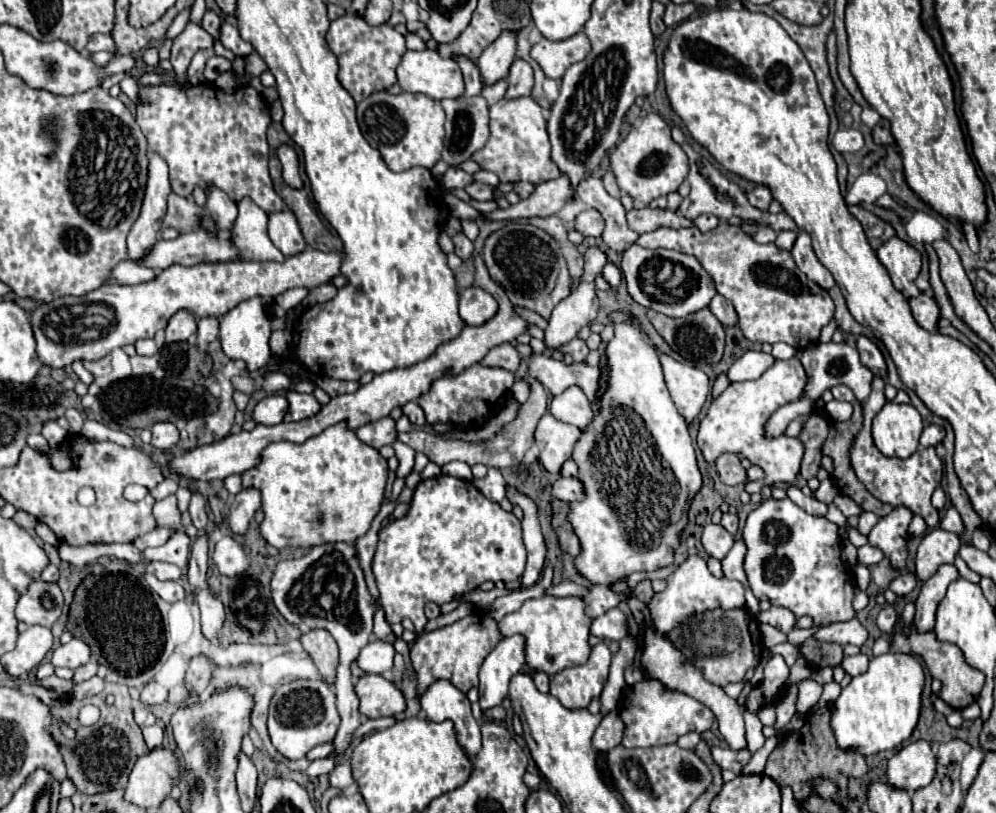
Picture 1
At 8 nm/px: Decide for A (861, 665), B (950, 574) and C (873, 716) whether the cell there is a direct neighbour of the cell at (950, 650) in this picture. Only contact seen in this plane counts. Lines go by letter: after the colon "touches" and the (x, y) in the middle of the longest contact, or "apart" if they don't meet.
A: apart
B: touches (920, 632)
C: touches (902, 652)

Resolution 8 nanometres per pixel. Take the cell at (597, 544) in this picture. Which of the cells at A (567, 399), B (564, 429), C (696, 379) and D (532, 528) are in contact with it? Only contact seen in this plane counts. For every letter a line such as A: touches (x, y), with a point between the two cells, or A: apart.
A: touches (589, 421)
B: touches (575, 443)
C: touches (670, 394)
D: apart

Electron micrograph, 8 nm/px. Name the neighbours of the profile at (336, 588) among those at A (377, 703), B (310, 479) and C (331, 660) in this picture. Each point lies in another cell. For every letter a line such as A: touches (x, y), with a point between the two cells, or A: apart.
A: touches (357, 699)
B: touches (329, 542)
C: touches (335, 642)

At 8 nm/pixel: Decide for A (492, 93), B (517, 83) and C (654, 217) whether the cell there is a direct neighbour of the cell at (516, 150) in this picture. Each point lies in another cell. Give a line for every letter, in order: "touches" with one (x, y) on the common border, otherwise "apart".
A: touches (496, 102)
B: touches (516, 98)
C: apart

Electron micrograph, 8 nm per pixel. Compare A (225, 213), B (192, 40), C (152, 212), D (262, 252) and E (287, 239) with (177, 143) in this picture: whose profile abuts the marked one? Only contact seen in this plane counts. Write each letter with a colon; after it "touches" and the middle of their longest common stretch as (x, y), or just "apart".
A: touches (221, 190)
B: touches (182, 84)
C: touches (167, 166)
D: touches (254, 202)
E: touches (277, 212)

